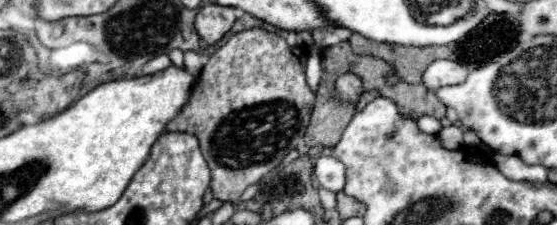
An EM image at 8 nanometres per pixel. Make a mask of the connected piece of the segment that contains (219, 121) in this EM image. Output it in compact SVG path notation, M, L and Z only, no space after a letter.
M247 29L235 33L217 49L203 67L191 99L179 111L179 117L167 123L167 131L191 133L199 139L201 153L213 173L213 197L221 201L239 201L243 191L275 169L289 151L303 139L315 103L315 91L305 81L301 61L291 53L285 39L265 29Z

